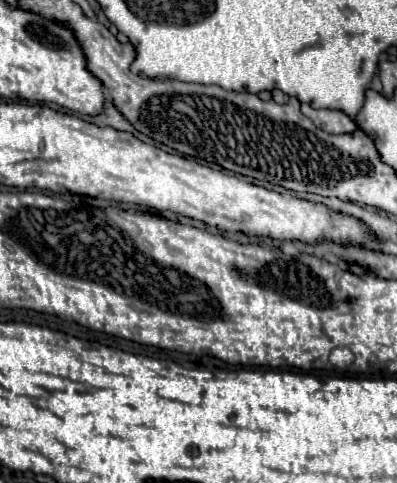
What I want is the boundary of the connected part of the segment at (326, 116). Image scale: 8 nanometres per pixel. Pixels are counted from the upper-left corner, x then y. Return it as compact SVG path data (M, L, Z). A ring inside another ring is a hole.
M308 104L302 106L302 112L322 130L332 132L332 134L340 134L340 132L352 132L352 128L356 128L356 122L350 120L344 112L336 112L336 110L314 110Z

